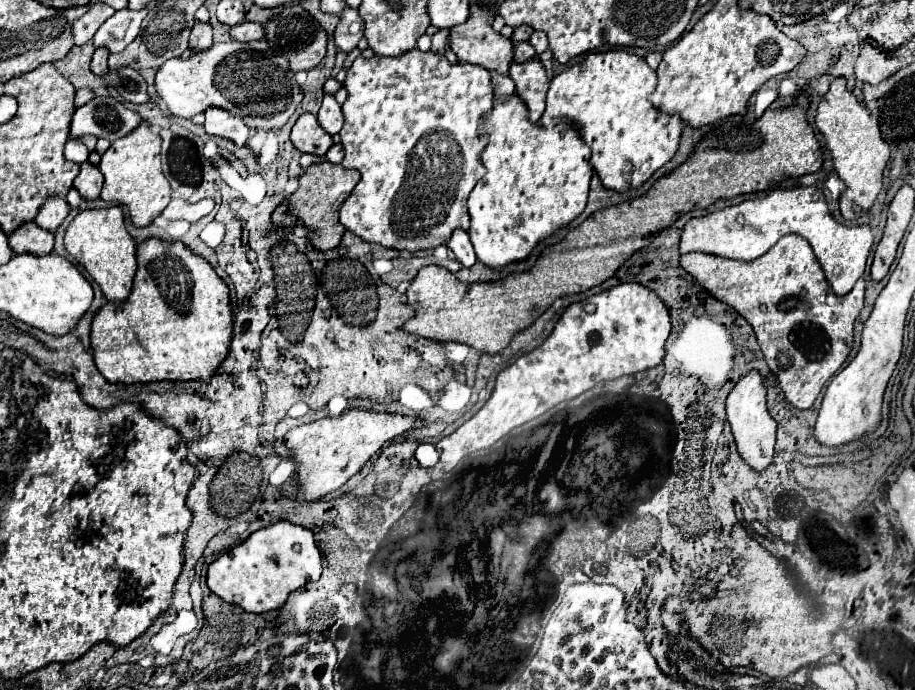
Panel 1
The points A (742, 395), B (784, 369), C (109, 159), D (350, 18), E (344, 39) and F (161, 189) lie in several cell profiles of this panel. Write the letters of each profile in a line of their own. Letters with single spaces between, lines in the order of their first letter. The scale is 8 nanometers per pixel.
A
B
C F
D E

